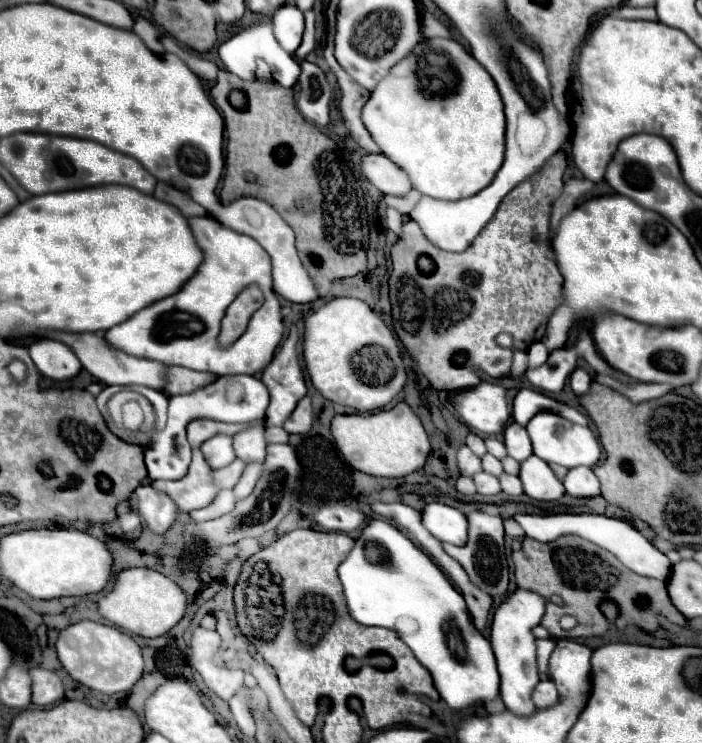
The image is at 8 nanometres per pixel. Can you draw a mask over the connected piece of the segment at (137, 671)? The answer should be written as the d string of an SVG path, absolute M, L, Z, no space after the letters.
M91 620L71 624L59 632L55 648L63 668L71 674L71 678L103 694L127 692L143 674L143 656L139 644L115 626Z

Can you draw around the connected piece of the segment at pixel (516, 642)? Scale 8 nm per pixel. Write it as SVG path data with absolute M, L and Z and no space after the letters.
M517 588L513 594L509 594L493 614L491 622L491 646L497 658L499 674L501 674L501 698L509 712L515 712L517 716L531 716L537 708L531 700L531 692L535 684L539 682L537 662L535 662L535 636L533 628L539 626L541 618L545 614L545 600L531 592Z

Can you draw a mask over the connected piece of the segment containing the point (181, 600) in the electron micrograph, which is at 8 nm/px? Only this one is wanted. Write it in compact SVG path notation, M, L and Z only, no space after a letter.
M149 568L123 570L115 580L115 588L99 600L99 612L103 618L123 628L125 632L139 634L145 638L157 638L167 634L185 616L185 608L185 592L171 578Z

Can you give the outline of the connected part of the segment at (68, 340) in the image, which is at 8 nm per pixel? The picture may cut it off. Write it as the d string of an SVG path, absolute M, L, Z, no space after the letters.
M45 332L43 336L67 344L77 354L83 368L87 372L91 372L101 384L107 384L107 386L109 384L123 384L123 386L141 384L141 386L147 386L147 388L153 388L153 390L163 390L165 384L167 384L165 382L165 370L167 370L165 364L159 364L157 360L143 360L143 358L137 358L137 356L127 356L125 352L119 352L119 348L113 348L111 344L107 344L107 340L103 336L97 336L93 332L83 332L83 334Z

